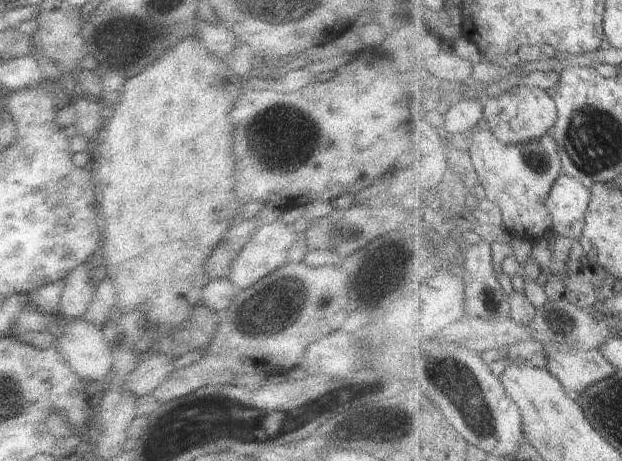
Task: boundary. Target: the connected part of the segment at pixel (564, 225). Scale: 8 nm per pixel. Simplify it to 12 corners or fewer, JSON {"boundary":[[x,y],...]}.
{"boundary":[[558,176],[546,200],[552,231],[579,242],[592,190]]}

